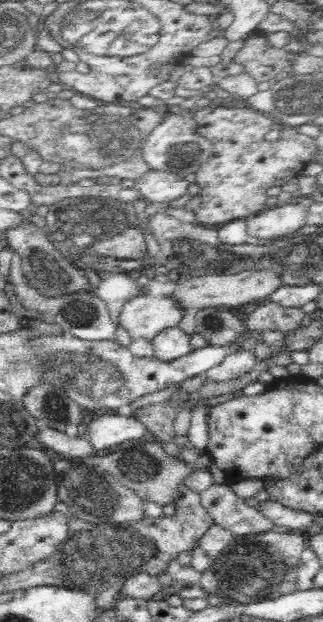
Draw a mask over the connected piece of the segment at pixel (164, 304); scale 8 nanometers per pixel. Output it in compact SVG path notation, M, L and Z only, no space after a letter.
M145 296L131 298L119 314L119 325L129 333L131 340L152 340L163 329L177 326L186 314L171 296Z

